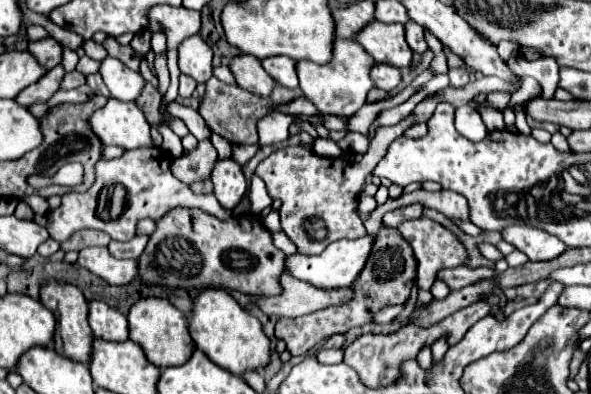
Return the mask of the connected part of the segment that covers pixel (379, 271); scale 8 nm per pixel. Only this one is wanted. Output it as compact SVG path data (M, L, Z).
M382 227L372 243L372 255L368 257L368 263L364 265L364 271L356 277L356 299L352 303L342 303L340 307L326 307L324 311L308 313L296 319L284 319L280 317L276 323L276 337L286 341L286 347L292 355L304 355L314 345L320 345L322 339L334 335L334 333L346 333L354 325L370 323L370 317L374 311L382 309L384 305L396 305L404 303L416 283L416 257L410 247L410 243L400 237L398 229Z

